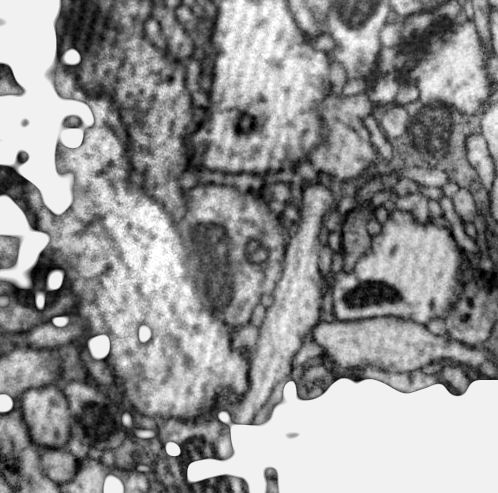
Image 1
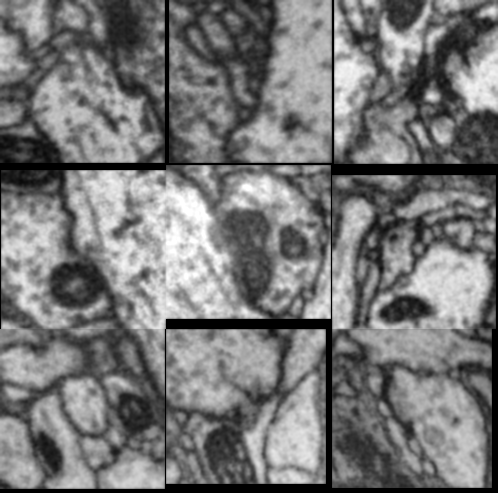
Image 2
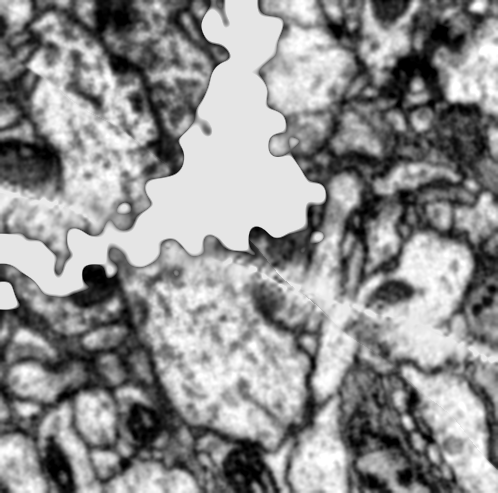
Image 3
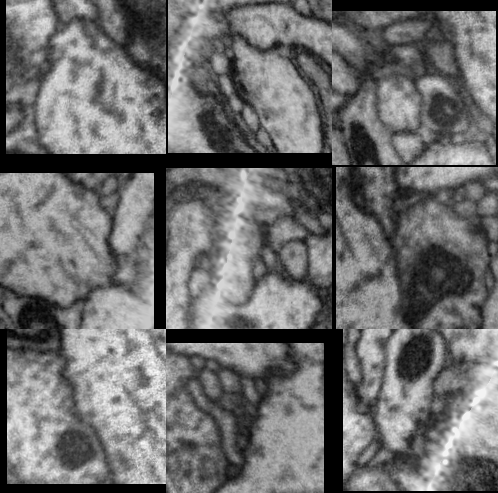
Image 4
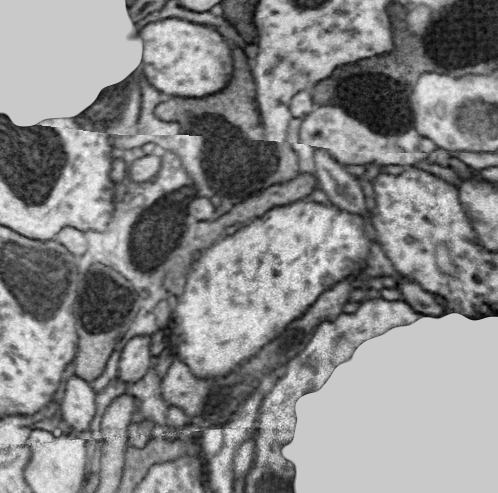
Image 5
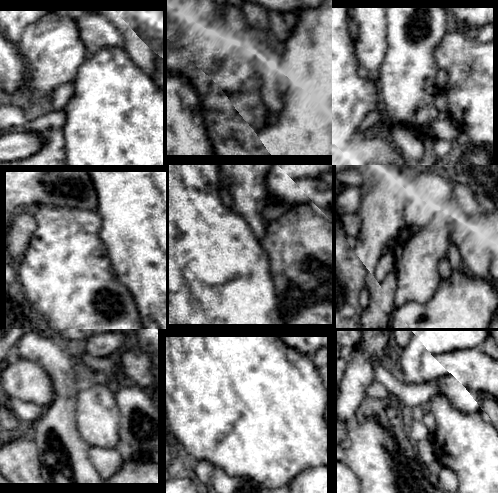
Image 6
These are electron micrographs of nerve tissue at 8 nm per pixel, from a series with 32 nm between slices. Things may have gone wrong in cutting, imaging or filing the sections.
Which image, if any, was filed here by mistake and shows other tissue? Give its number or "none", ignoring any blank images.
5

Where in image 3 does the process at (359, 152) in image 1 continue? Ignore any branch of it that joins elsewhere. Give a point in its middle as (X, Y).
(360, 130)

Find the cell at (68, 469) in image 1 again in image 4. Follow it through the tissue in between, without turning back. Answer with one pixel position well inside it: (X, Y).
(409, 145)

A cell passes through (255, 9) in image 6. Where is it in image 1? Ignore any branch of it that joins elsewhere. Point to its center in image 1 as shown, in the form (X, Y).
(188, 18)

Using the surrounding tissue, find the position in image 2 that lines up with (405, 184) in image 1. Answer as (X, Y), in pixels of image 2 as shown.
(454, 206)

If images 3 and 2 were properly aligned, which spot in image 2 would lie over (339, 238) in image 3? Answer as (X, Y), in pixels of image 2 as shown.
(352, 258)

